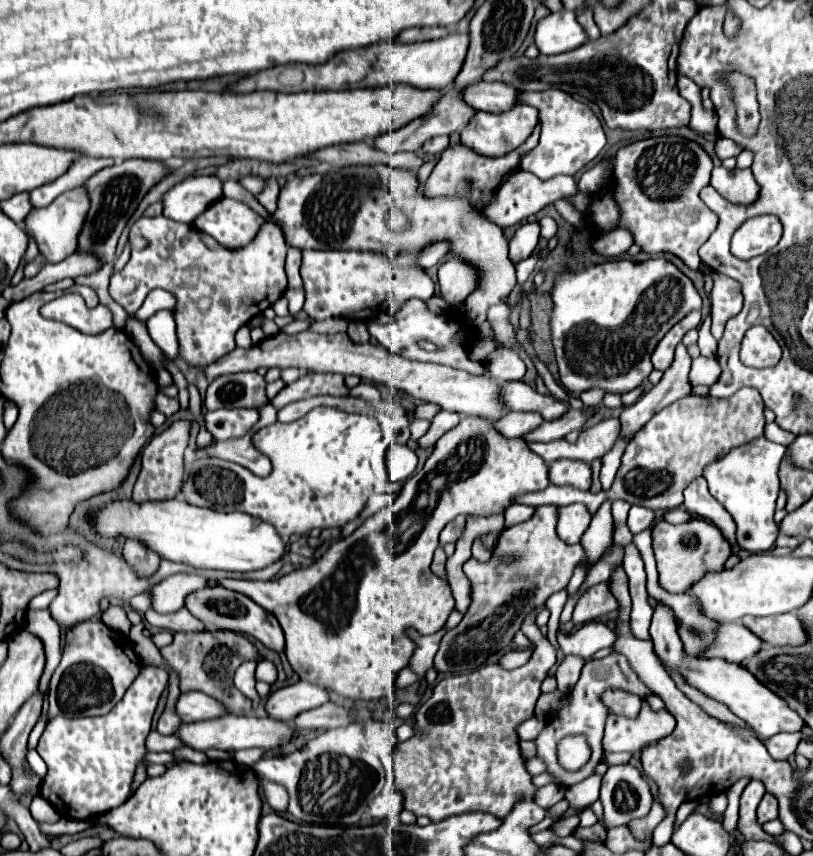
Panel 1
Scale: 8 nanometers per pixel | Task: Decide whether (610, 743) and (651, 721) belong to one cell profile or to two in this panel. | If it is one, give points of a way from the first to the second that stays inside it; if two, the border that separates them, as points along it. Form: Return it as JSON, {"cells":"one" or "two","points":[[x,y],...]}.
{"cells":"one","points":[[615,744]]}

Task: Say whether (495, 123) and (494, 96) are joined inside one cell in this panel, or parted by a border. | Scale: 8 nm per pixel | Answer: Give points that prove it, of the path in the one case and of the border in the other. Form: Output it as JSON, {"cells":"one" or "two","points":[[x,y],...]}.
{"cells":"two","points":[[476,111],[482,110],[485,112],[503,113],[506,112],[508,109],[515,107],[517,103]]}

